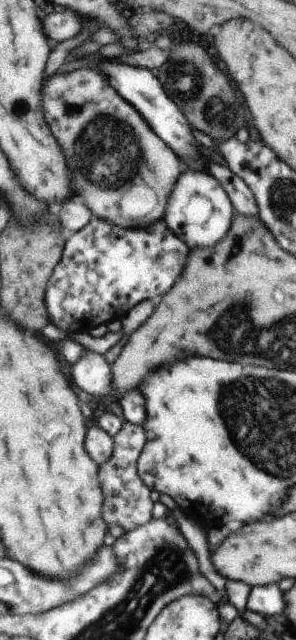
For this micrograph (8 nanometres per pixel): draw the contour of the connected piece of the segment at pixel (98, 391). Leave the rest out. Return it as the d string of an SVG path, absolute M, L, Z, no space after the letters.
M85 347L82 358L78 362L74 362L72 370L70 370L72 380L94 398L96 396L114 396L110 373L110 365L106 356Z

